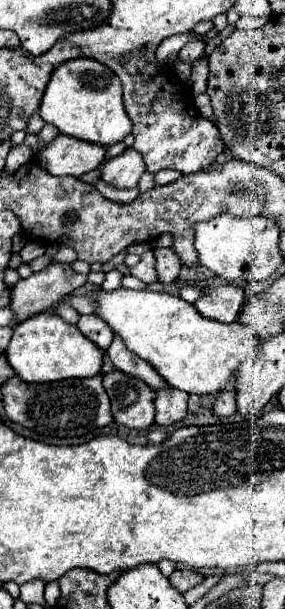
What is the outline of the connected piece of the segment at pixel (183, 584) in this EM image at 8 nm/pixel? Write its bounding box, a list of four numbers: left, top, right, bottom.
[169,569,203,593]

